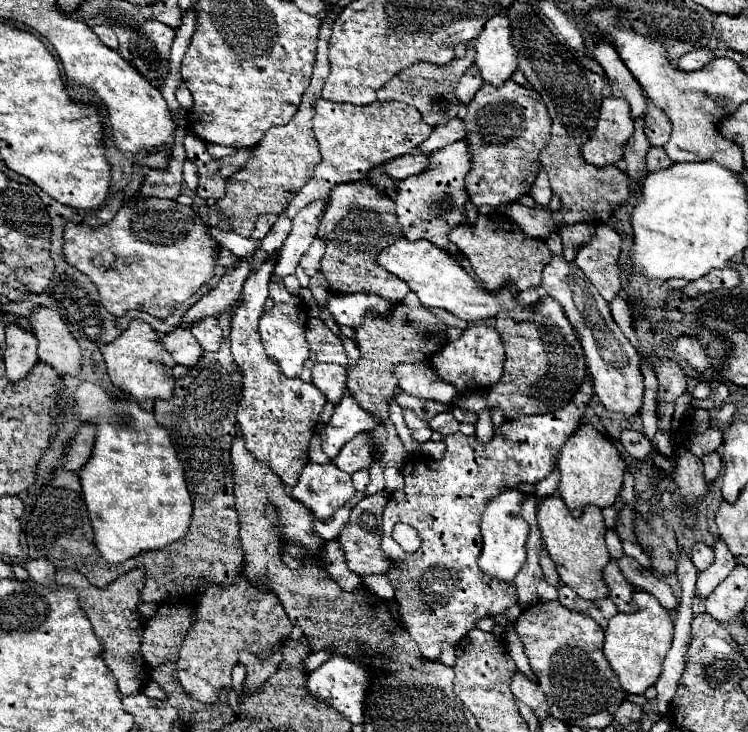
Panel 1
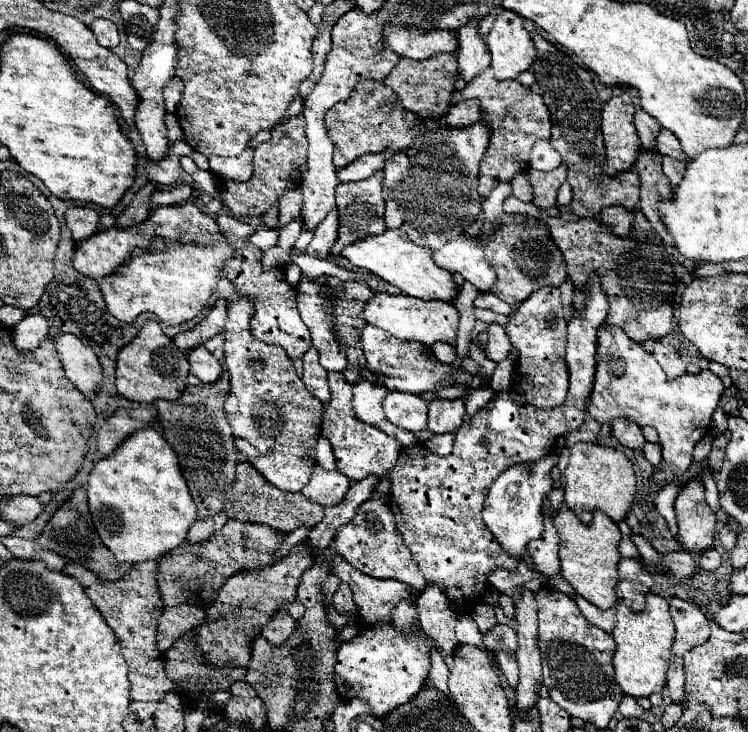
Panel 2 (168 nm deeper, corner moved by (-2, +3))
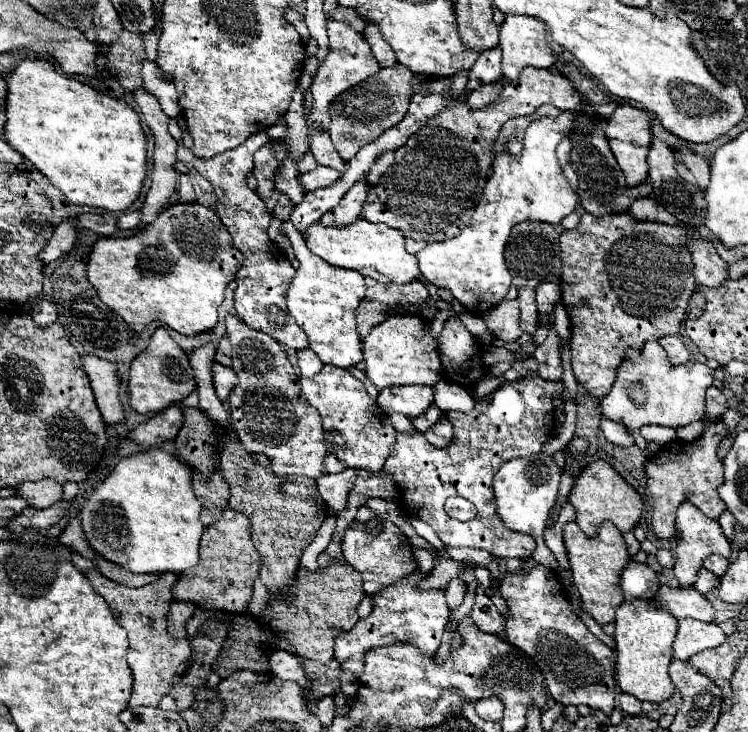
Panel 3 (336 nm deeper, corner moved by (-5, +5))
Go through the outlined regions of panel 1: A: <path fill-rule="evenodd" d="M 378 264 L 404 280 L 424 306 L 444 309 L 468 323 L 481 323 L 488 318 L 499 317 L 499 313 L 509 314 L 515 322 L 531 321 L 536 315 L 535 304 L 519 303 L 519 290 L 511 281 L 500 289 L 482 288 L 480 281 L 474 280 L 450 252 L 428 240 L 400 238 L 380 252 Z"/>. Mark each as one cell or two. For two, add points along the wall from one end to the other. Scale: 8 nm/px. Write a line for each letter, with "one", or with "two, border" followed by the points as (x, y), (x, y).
A: one

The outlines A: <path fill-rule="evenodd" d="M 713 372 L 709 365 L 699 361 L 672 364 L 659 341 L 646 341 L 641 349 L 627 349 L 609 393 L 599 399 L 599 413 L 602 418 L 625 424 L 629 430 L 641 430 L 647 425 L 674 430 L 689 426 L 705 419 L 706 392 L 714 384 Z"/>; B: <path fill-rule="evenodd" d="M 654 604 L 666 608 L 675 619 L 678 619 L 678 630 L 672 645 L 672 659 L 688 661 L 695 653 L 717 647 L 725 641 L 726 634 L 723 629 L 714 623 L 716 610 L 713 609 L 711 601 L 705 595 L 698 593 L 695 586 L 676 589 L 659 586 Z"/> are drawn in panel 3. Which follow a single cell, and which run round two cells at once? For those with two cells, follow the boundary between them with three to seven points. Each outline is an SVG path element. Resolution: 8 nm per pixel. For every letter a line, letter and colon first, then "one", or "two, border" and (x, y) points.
A: one
B: two, border (678, 620), (690, 616), (713, 623)

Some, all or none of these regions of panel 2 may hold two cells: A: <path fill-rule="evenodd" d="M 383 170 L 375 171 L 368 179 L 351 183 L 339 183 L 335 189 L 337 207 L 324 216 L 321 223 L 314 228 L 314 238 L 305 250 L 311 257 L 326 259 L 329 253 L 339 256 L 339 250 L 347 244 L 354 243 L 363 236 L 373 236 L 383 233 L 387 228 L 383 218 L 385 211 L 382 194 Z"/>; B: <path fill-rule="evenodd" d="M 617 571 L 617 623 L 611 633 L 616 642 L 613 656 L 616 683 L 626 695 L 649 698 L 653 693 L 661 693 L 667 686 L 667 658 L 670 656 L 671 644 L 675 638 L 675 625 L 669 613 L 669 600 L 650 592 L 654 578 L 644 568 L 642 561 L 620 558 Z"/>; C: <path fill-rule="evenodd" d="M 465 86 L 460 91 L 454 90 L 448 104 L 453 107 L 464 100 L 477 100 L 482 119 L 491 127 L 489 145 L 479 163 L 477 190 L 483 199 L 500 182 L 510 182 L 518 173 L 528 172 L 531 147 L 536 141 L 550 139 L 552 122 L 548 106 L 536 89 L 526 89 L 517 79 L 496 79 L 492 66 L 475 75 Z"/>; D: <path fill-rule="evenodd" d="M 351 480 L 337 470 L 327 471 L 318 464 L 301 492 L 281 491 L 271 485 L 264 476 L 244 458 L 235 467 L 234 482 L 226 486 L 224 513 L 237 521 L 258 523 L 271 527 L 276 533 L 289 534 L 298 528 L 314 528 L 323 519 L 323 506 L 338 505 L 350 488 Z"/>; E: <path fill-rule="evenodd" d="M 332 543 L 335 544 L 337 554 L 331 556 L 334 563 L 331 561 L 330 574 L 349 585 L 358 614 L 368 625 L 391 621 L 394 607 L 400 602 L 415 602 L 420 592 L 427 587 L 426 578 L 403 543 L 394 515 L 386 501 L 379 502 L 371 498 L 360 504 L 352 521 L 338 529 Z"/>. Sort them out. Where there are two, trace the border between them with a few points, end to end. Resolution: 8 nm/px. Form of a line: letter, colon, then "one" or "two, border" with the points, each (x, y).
A: two, border (337, 207), (338, 234), (330, 252)
B: two, border (650, 592), (645, 597), (644, 606), (641, 611), (635, 611), (623, 602), (618, 602)
C: one
D: two, border (300, 492), (311, 499), (322, 506)
E: two, border (337, 554), (369, 576), (380, 579), (400, 580), (420, 591)

